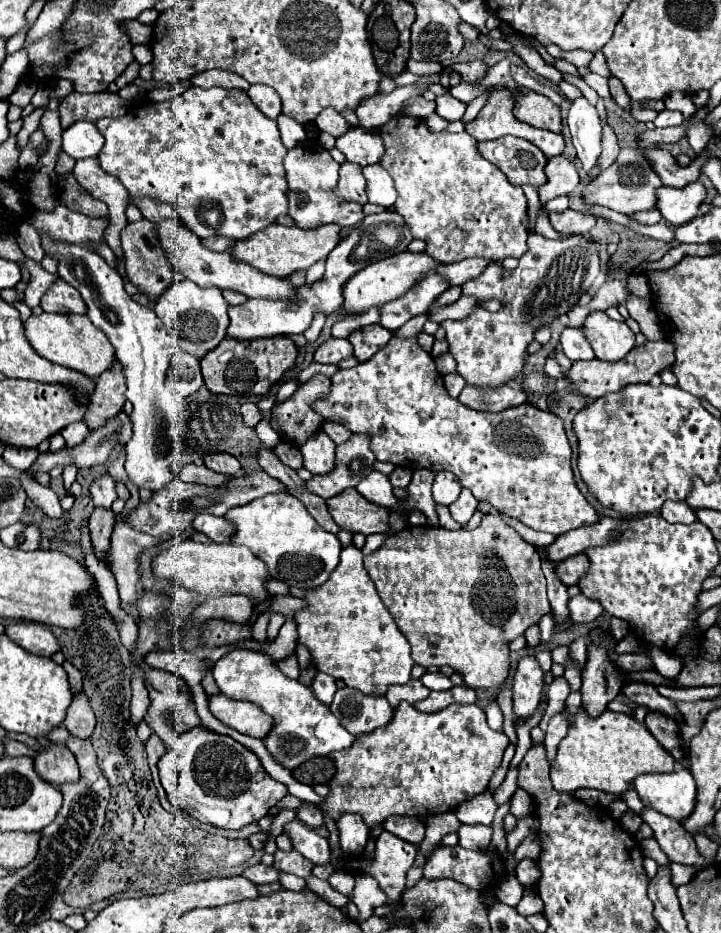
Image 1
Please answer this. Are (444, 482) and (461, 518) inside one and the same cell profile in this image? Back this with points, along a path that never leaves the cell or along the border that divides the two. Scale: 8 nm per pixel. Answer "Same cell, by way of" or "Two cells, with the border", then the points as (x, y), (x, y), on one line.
Two cells, with the border (449, 507), (450, 504), (456, 502), (456, 500), (460, 497), (461, 491), (463, 489)

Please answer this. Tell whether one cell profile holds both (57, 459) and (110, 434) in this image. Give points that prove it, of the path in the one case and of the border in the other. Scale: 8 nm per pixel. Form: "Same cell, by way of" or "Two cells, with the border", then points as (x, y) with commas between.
Same cell, by way of (59, 458)

